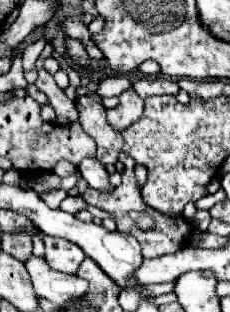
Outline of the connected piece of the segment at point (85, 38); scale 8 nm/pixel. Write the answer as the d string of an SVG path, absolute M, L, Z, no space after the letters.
M67 17L63 19L63 27L65 27L65 33L73 39L79 39L85 51L93 57L93 41L91 41L91 33L87 31L87 25L83 25L79 17Z

